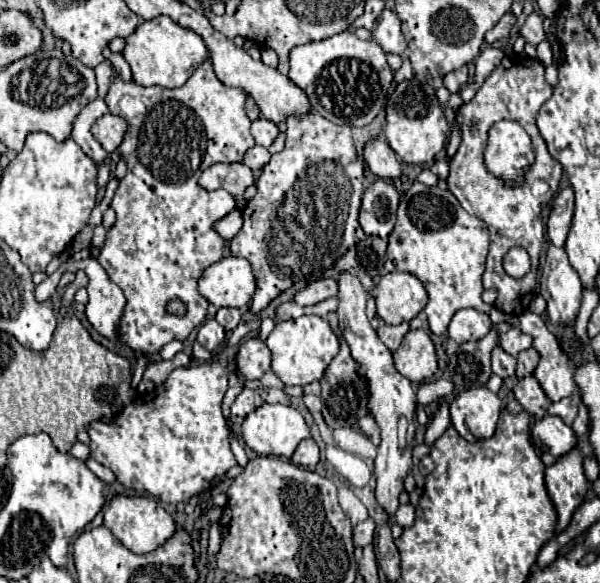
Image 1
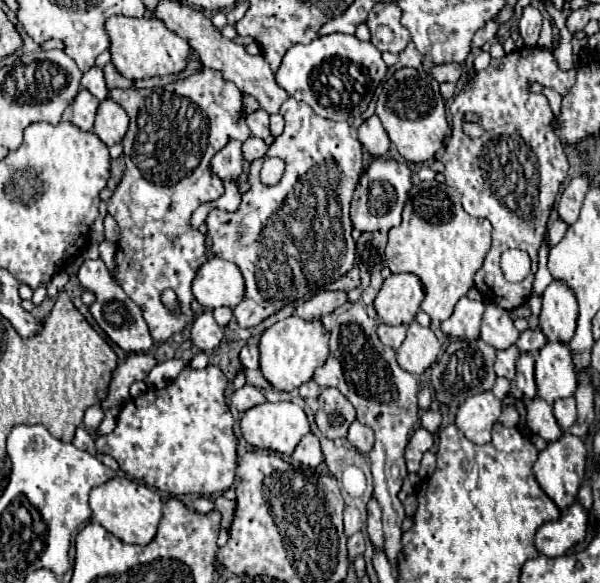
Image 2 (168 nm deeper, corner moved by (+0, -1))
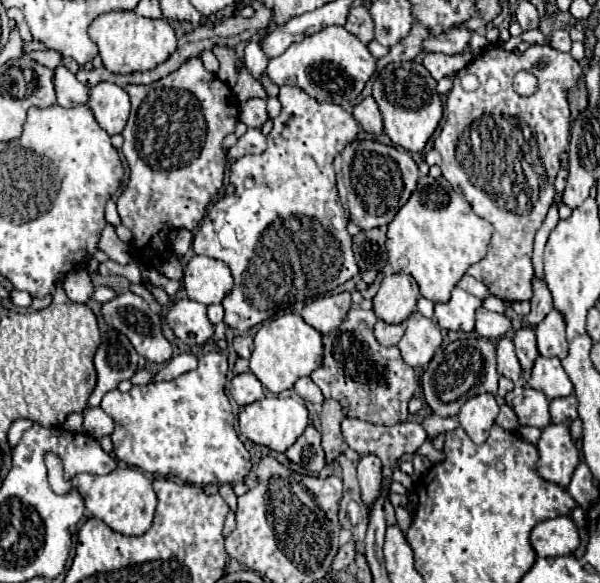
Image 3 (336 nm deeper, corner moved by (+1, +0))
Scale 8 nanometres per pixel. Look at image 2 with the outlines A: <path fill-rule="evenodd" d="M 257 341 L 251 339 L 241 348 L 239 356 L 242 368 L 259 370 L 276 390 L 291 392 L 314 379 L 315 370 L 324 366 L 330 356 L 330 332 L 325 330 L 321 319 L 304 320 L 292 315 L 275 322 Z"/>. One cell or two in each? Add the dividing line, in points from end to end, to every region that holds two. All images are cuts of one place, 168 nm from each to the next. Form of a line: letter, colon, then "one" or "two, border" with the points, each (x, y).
A: two, border (257, 341), (259, 355), (260, 368)

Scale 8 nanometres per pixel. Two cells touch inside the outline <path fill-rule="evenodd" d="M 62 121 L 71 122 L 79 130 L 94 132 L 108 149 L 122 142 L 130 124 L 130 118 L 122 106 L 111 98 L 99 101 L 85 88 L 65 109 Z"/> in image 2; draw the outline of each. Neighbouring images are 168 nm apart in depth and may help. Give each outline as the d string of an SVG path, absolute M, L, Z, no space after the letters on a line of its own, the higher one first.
M82 88L79 94L76 94L75 101L63 112L62 121L71 122L73 126L78 126L79 130L92 132L99 105L99 99L89 90Z
M111 98L100 101L99 109L94 119L92 132L101 139L101 142L111 148L114 144L120 144L127 133L130 118L122 106Z

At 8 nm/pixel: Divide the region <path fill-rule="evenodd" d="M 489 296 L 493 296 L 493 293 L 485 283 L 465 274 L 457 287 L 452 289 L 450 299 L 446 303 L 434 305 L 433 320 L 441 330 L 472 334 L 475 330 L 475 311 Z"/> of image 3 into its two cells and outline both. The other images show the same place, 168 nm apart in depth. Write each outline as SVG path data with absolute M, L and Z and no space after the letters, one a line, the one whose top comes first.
M465 274L461 277L457 286L461 287L461 289L464 289L464 291L468 293L471 293L471 295L475 295L480 300L493 296L493 293L490 291L490 289L488 289L485 283L478 281L476 278L468 274Z
M454 287L446 303L434 305L433 320L441 330L464 331L472 334L475 330L475 311L482 306L482 302L483 300L461 287Z

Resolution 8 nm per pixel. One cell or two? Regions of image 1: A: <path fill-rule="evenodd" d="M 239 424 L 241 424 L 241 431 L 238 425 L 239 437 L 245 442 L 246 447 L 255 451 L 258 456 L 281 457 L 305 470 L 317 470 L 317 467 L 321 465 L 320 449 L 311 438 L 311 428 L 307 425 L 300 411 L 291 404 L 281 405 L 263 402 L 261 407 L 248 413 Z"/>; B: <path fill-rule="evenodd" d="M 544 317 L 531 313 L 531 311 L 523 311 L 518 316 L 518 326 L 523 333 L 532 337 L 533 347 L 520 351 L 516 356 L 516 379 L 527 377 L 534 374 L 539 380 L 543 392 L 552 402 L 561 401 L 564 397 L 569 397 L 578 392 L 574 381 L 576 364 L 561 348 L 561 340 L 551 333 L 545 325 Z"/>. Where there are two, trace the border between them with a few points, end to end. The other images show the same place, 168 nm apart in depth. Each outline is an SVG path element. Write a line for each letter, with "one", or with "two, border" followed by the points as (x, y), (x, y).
A: two, border (310, 438), (304, 438), (294, 448), (290, 459)
B: two, border (533, 346), (539, 355), (534, 373)

